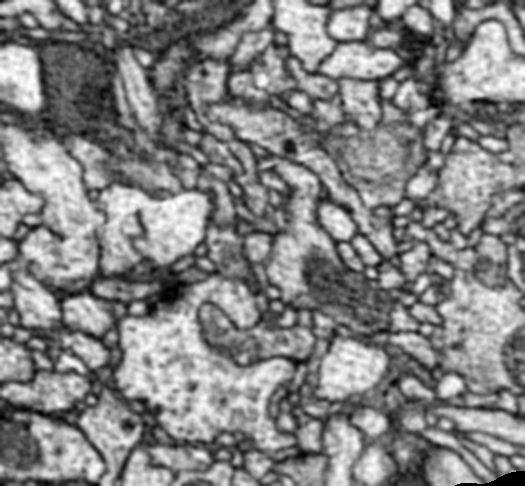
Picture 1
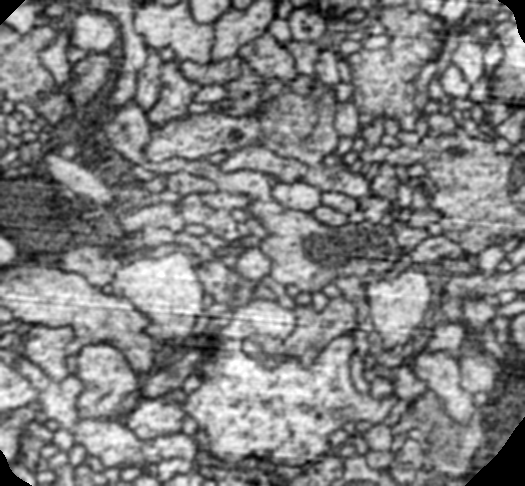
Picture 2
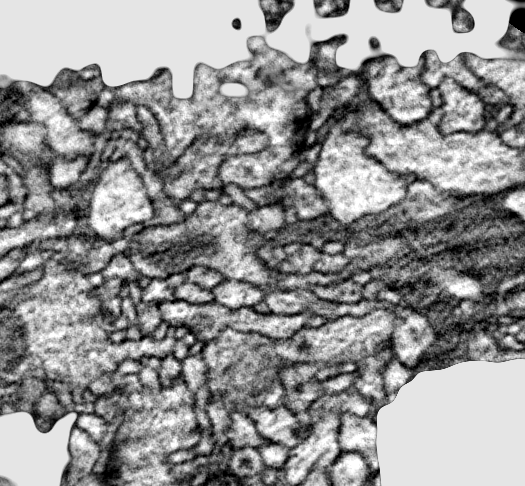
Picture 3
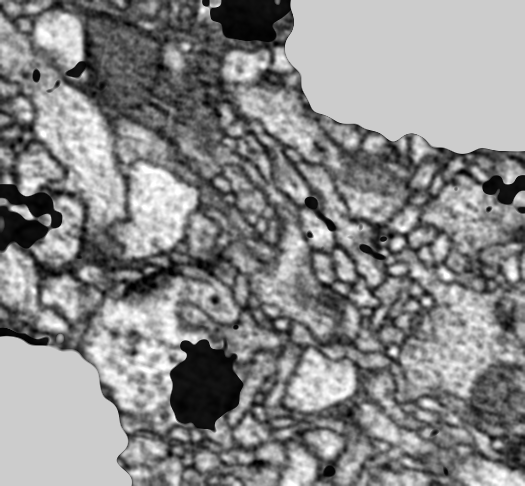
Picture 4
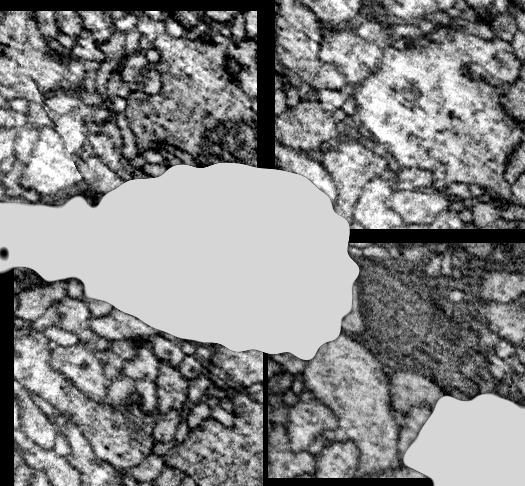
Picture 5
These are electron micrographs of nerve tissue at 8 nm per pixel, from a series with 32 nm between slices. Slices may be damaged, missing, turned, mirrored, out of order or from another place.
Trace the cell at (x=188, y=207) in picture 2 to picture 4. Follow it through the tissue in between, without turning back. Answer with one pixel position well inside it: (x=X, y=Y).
(x=240, y=182)

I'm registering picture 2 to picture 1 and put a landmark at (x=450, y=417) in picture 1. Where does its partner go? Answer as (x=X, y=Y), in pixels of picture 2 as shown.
(x=507, y=286)

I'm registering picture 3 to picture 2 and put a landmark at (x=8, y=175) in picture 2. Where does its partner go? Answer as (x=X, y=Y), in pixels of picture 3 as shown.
(x=524, y=277)

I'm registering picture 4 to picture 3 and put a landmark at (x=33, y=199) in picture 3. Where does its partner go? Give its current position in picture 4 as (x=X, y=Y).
(x=369, y=451)

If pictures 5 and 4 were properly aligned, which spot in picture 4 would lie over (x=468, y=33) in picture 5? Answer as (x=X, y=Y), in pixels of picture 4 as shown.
(x=189, y=277)

